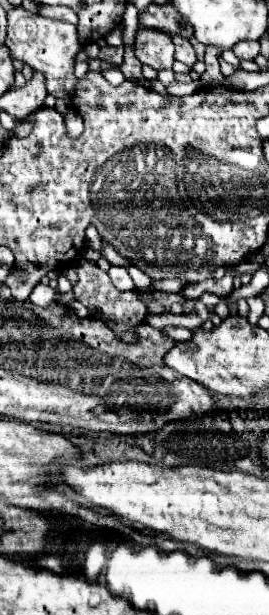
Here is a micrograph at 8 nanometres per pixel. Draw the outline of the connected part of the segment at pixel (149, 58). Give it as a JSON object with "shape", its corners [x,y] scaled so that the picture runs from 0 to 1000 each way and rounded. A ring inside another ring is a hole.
{"shape":[[[524,46],[502,62],[502,91],[524,98],[524,104],[546,104],[576,114],[636,111],[651,94],[643,94],[643,68],[636,59],[613,52]]]}

